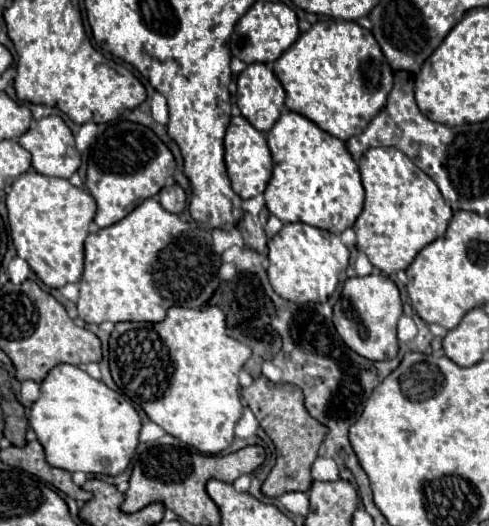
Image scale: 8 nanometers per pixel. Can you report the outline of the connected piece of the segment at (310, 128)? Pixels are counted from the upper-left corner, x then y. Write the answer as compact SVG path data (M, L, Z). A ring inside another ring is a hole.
M283 111L267 133L267 145L273 157L273 175L265 189L265 203L281 223L307 223L335 235L353 227L363 209L365 191L359 169L343 141L321 131L307 117Z

